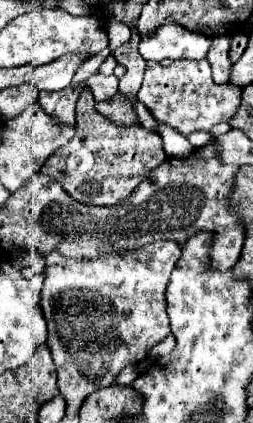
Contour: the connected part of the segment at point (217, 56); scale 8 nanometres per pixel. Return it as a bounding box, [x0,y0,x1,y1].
[207,36,231,84]

